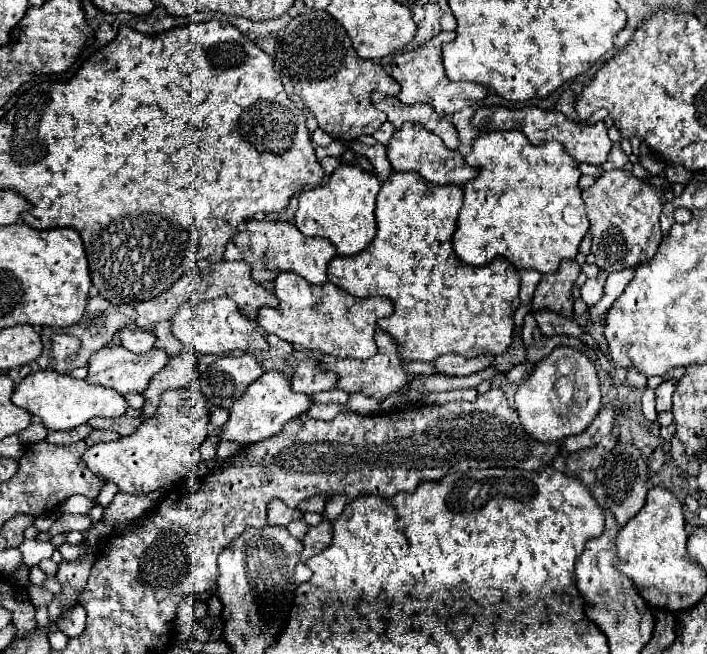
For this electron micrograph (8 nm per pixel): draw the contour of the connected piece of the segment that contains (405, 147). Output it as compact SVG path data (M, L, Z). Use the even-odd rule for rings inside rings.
M406 122L400 130L394 132L394 136L388 142L388 160L394 170L398 172L418 172L422 178L430 180L432 184L466 184L468 180L478 176L478 168L472 168L466 164L464 156L458 150L448 150L442 140L428 132L422 124Z

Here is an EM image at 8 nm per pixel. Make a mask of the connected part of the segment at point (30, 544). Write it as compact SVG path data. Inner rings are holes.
M24 539L24 542L18 547L22 552L22 561L26 568L30 570L32 566L38 566L44 558L50 558L56 546L52 542L40 542L35 539Z

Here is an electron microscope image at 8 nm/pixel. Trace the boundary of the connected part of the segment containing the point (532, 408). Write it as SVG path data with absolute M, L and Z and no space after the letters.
M554 348L516 390L516 412L524 430L538 442L550 444L566 436L582 434L600 412L600 382L596 366L574 348Z

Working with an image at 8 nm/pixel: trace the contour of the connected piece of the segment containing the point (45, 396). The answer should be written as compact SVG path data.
M38 370L34 374L28 374L16 386L12 394L12 402L28 410L48 430L72 430L80 424L86 424L94 416L104 416L104 418L122 416L128 408L126 400L118 396L118 392L110 388L86 384L86 380L76 380L70 378L68 374L58 374L54 370Z

